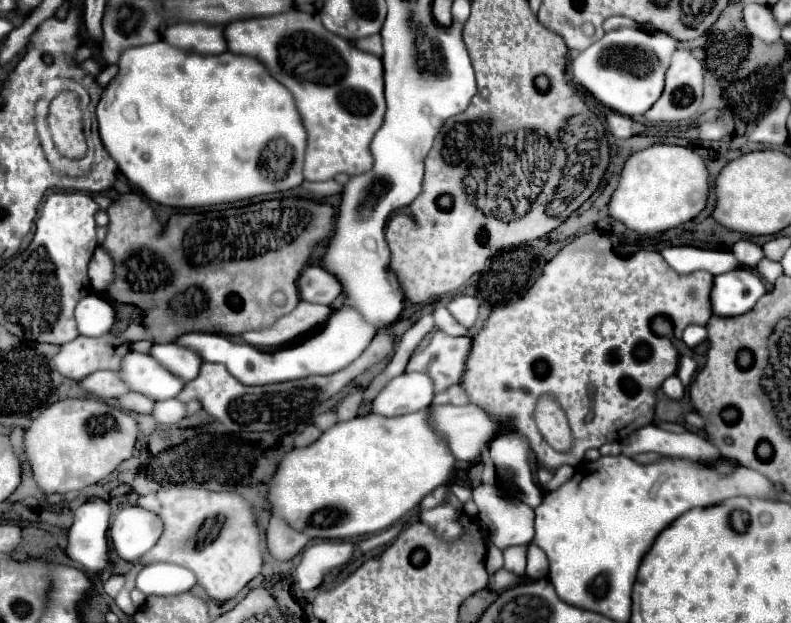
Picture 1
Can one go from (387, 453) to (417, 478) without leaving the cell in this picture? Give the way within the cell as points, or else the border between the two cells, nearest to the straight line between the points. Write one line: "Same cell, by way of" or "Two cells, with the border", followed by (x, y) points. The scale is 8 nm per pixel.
Same cell, by way of (404, 468)

